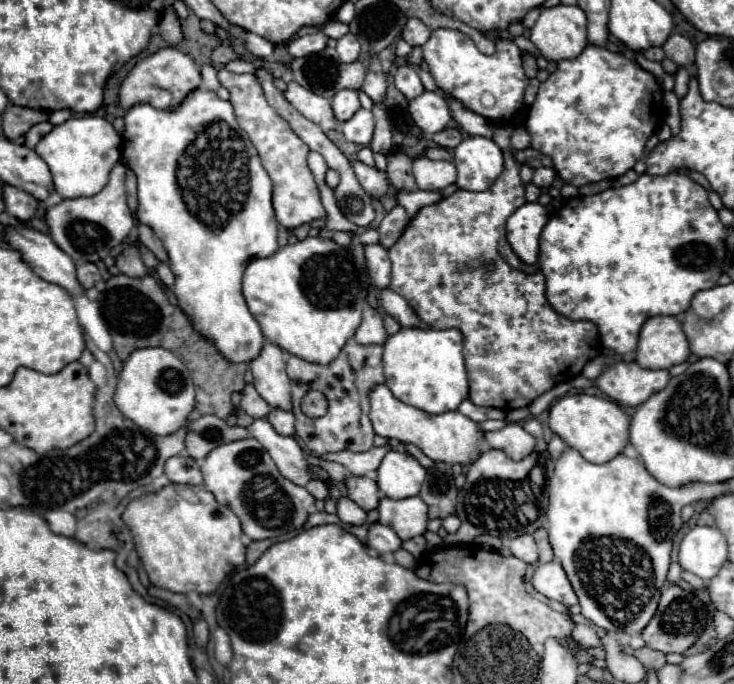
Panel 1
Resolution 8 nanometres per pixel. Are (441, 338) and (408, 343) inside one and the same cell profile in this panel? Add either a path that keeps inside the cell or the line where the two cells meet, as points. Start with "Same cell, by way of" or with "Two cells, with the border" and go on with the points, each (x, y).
Same cell, by way of (432, 338)

